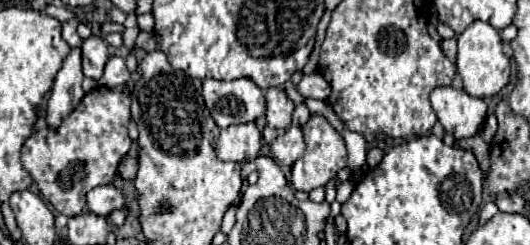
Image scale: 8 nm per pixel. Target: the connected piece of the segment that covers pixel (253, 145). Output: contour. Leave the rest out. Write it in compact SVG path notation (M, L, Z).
M255 123L231 125L221 131L217 141L217 157L221 161L247 163L259 155L261 133Z

